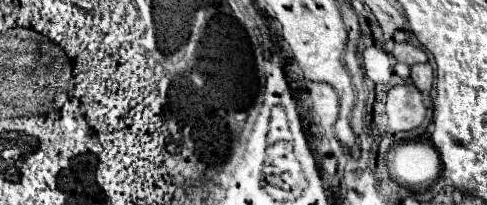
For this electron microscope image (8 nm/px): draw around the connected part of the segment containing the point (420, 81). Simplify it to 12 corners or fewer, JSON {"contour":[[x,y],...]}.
{"contour":[[414,64],[410,78],[422,94],[428,94],[434,82],[430,64]]}

